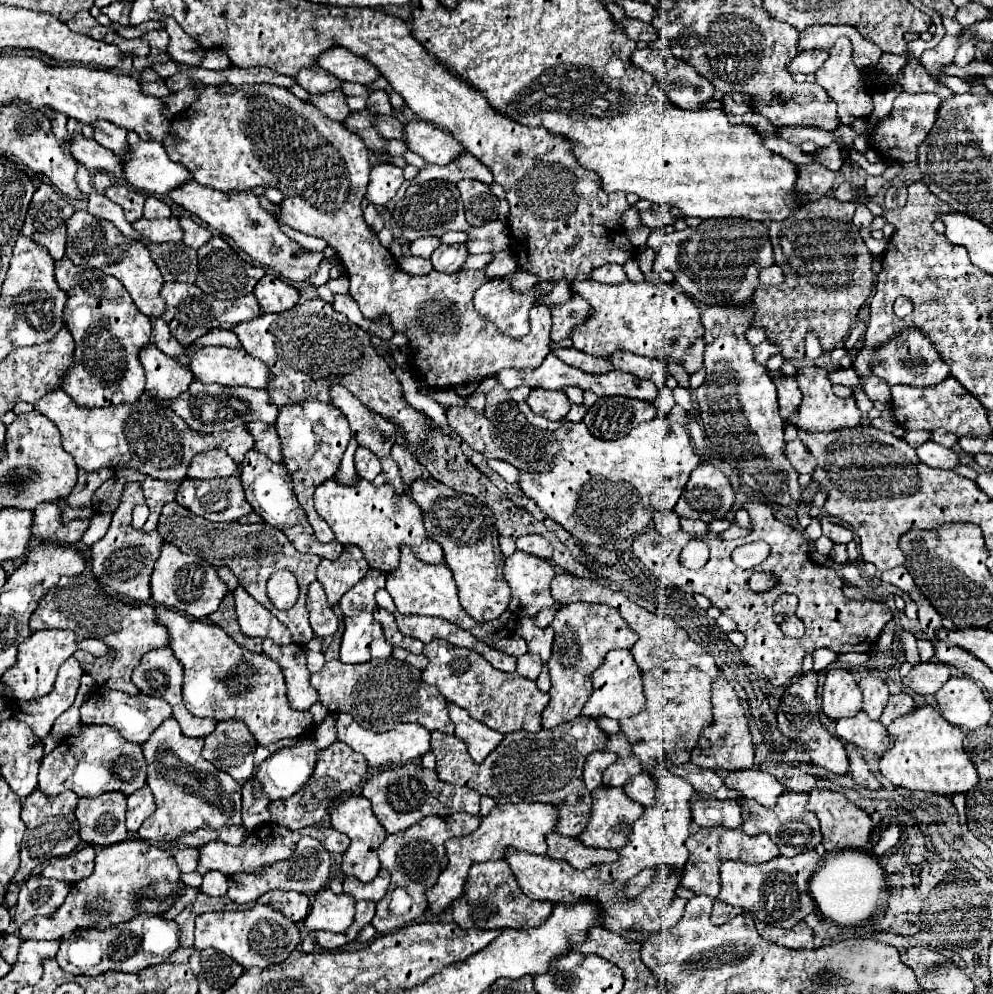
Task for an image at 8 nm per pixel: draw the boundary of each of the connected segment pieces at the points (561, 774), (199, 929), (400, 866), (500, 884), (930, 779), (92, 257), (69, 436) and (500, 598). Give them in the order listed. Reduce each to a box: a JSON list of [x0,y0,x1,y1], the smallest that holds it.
[[431,715,607,837],[195,905,301,967],[371,813,481,933],[451,861,553,929],[879,707,977,797],[65,209,165,319],[35,389,255,481],[409,479,509,623]]

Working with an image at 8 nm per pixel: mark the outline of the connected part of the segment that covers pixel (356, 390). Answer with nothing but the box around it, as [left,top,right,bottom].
[233,299,429,443]

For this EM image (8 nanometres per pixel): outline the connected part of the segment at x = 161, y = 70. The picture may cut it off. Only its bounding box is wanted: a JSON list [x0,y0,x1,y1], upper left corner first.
[154,60,178,78]

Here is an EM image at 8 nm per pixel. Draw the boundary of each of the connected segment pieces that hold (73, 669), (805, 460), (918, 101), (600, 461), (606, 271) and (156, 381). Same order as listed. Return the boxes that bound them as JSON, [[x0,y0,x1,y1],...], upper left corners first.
[[13,657,83,739],[787,441,815,473],[869,92,942,163],[519,417,713,545],[589,264,627,283],[139,343,193,401]]

